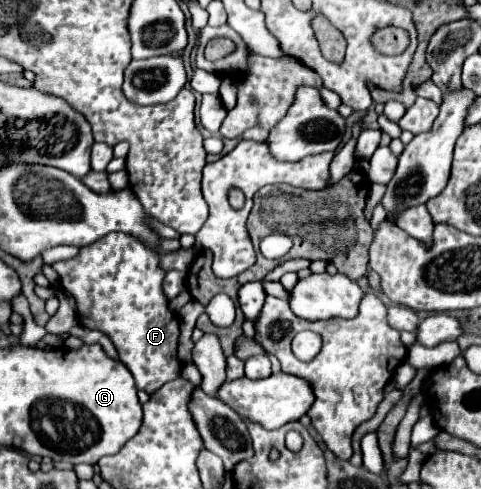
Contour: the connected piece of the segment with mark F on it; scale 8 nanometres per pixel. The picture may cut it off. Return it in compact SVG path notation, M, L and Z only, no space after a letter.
M118 231L118 233L108 233L106 237L94 241L88 247L82 247L80 257L54 263L52 269L58 273L60 285L68 293L72 293L78 303L80 325L84 325L88 329L98 329L112 339L120 361L132 371L138 389L142 389L150 395L156 389L160 389L166 381L180 377L182 363L176 355L180 327L178 327L176 315L168 307L168 297L164 297L162 283L164 283L166 271L160 269L160 253L156 249L146 247L140 239L136 239L128 233Z

